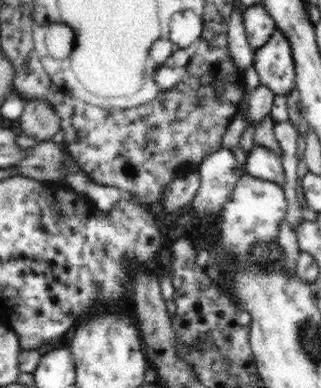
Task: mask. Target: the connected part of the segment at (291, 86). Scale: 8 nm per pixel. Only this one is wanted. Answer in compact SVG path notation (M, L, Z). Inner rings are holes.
M280 28L272 34L266 45L254 51L252 65L258 72L261 84L275 95L287 96L297 88L292 48L288 36L282 34Z

